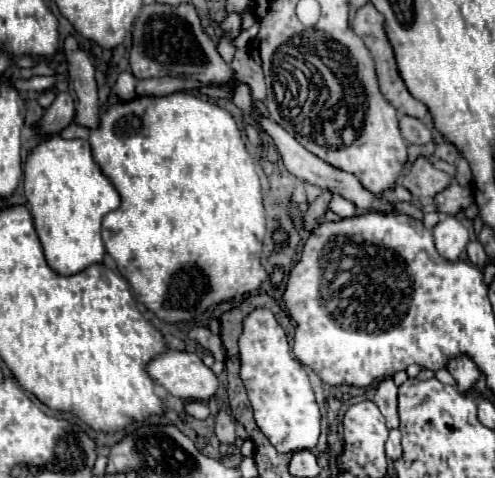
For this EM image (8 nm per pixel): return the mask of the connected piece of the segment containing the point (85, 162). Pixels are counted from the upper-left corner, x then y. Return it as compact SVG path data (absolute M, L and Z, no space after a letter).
M59 135L41 141L31 151L25 163L23 183L25 183L25 197L31 209L33 225L43 245L47 265L59 275L75 275L93 263L101 263L105 257L105 245L101 241L101 219L109 211L117 209L121 201L115 187L109 183L109 179L105 179L105 175L101 175L97 163L93 163L89 143L83 139L63 139Z

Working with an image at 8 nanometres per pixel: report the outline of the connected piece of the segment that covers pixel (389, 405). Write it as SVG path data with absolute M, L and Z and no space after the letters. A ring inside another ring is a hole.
M383 379L379 383L373 401L379 407L379 411L383 413L385 421L387 421L387 427L389 429L399 427L399 415L397 415L397 385L393 383L393 379Z

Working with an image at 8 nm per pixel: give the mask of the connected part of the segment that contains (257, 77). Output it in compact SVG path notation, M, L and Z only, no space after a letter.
M237 49L235 59L233 59L233 69L237 75L237 83L249 83L253 97L257 101L265 99L265 77L263 77L263 69L261 65L249 55L249 51L245 49Z

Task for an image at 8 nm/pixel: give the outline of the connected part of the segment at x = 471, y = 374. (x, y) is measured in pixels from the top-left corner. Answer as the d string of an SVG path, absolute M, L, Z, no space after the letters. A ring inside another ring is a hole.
M459 357L451 359L447 363L447 371L453 375L459 393L471 393L479 379L479 371L477 371L475 363L469 359L459 359Z

